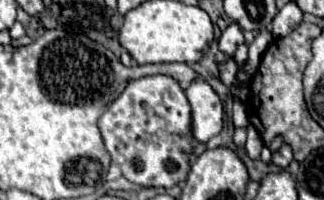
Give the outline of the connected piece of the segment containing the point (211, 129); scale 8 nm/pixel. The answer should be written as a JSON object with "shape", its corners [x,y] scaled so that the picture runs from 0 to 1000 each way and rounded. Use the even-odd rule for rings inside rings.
{"shape":[[[620,390],[602,400],[571,460],[596,540],[596,680],[608,710],[639,710],[688,640],[688,510],[676,470]]]}

